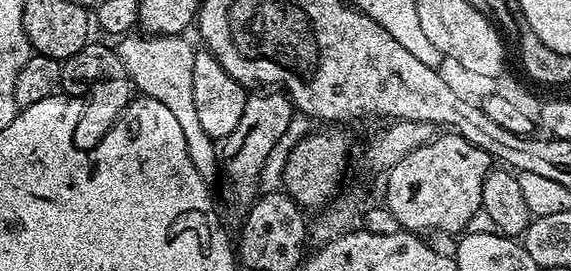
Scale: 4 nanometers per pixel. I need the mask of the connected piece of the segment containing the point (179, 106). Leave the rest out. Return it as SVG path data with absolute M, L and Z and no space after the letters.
M132 33L118 40L117 50L127 70L130 86L139 95L161 101L161 105L166 105L173 112L173 118L181 124L181 133L185 136L193 167L209 183L213 178L218 178L221 165L216 140L208 137L205 129L201 129L197 105L193 105L193 57L196 48L190 47L185 40L183 35Z

